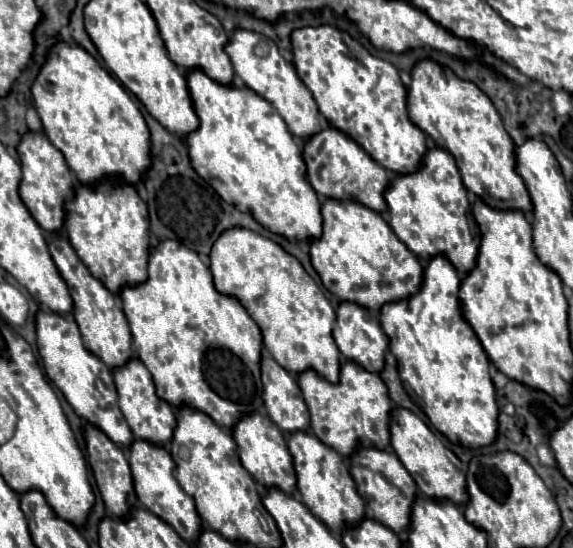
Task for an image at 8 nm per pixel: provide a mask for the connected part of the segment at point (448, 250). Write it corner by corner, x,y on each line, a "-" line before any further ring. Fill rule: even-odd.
441,147
429,149
415,173
397,175
389,183
385,201
389,205
391,229
413,253
429,259
429,255
437,255
437,251
441,251
441,255
445,255
459,271
469,271
469,267
473,267
477,241
473,239
467,223
467,189
449,151
445,153

